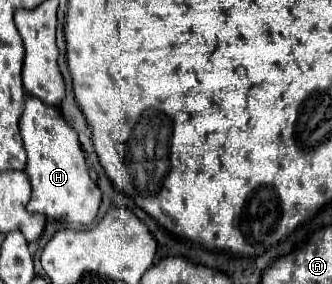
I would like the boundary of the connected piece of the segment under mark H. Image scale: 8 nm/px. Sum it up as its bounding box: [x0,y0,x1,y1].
[19,96,101,224]

